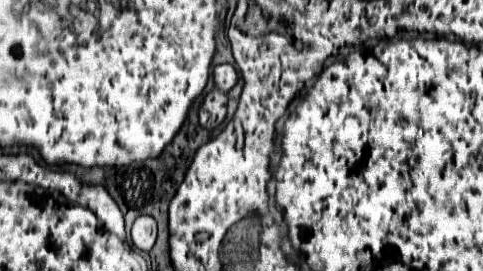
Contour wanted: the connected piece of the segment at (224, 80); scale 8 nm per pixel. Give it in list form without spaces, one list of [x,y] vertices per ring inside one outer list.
[[[217,65],[215,69],[213,69],[213,79],[215,79],[215,85],[217,85],[217,89],[221,89],[221,91],[231,91],[233,87],[235,87],[235,83],[237,83],[237,71],[235,71],[235,67],[233,65]]]

